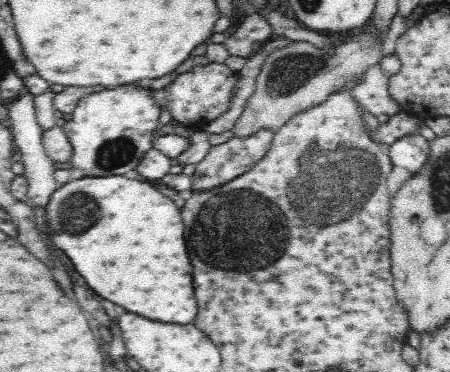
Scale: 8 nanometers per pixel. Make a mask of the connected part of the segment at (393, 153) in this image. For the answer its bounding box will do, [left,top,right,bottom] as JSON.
[387,134,431,177]

